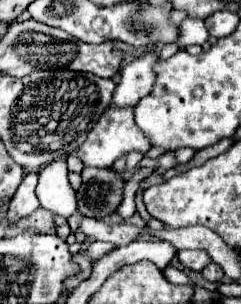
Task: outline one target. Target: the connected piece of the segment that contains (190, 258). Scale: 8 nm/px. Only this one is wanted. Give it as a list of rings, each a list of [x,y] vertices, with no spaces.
[[[180,250],[178,260],[190,270],[202,270],[210,262],[210,256],[206,250]]]

